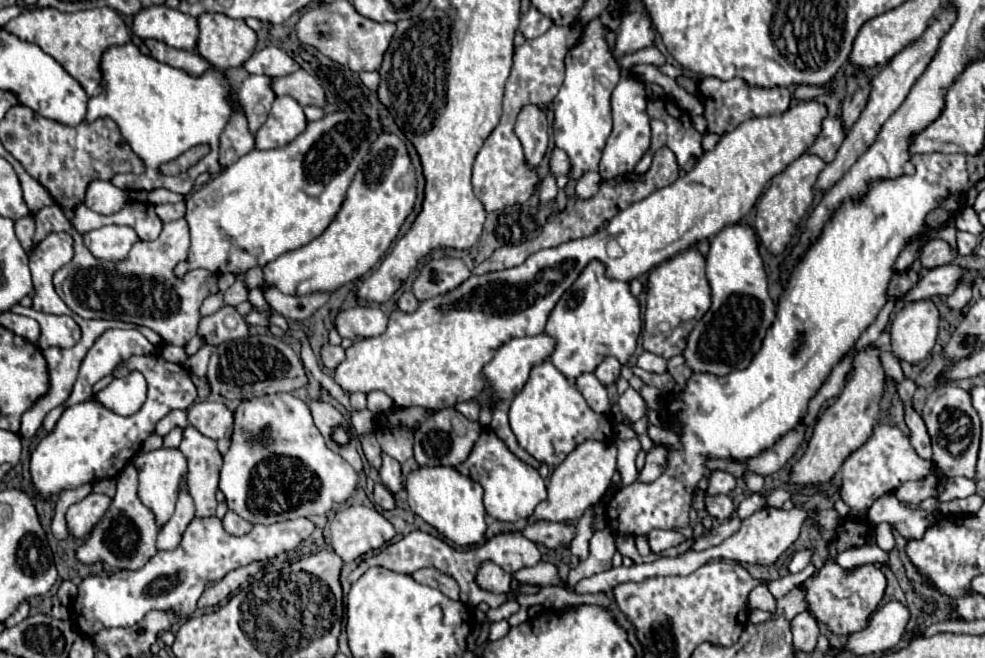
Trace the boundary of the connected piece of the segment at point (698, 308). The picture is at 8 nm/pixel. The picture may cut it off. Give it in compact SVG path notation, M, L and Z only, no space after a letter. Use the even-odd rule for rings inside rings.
M694 246L680 252L678 256L672 256L670 260L658 264L650 272L646 292L648 292L648 300L646 300L648 304L646 304L644 334L642 334L644 350L650 350L666 360L676 354L682 354L692 328L710 308L712 294L706 278L706 258Z

